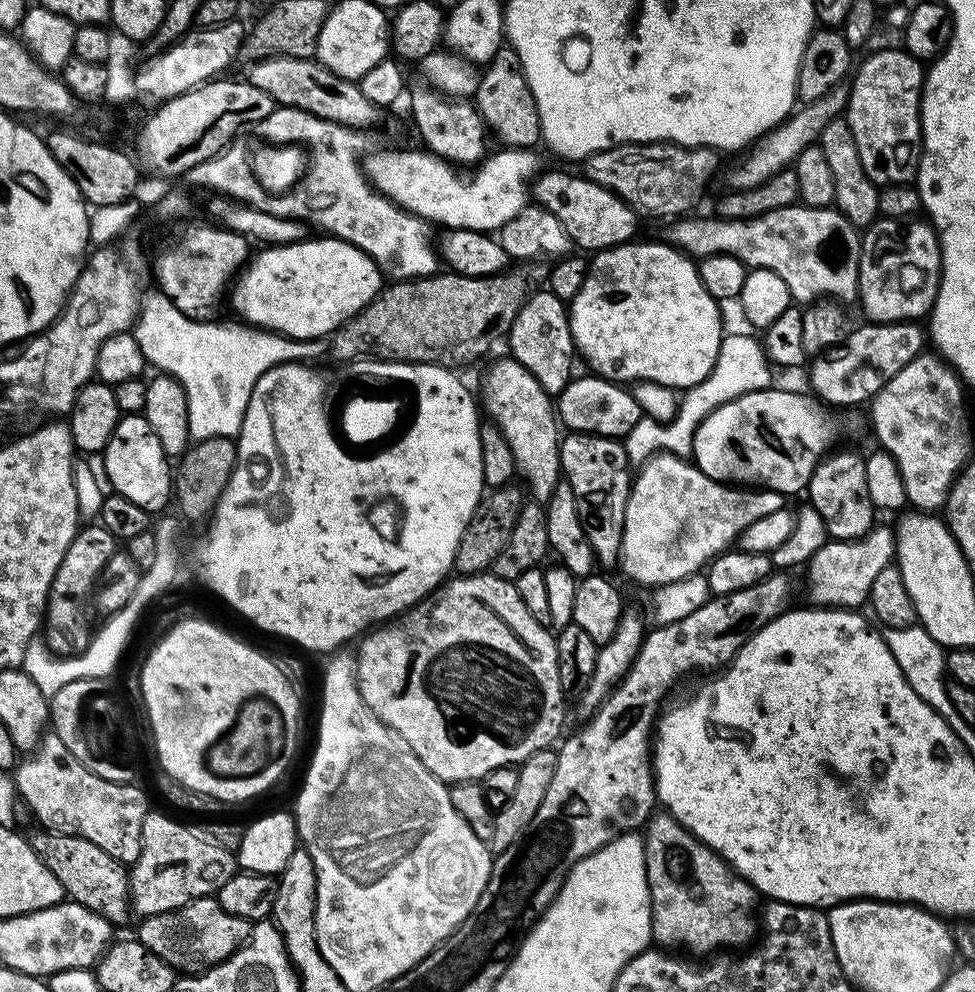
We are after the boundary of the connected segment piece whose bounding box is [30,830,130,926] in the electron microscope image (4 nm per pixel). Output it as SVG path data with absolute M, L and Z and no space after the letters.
M36 830L31 834L30 841L34 854L58 878L69 901L88 907L114 926L120 926L128 912L130 916L129 869L120 861L110 858L106 850L81 836L61 836L51 830Z

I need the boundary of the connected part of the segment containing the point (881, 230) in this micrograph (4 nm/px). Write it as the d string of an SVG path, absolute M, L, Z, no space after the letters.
M878 218L874 223L869 224L863 233L860 242L860 251L860 290L858 293L858 304L864 307L864 312L868 315L865 317L871 323L898 324L901 322L920 322L931 313L934 302L936 301L936 295L938 294L938 286L940 285L940 237L931 223L925 222L920 218L910 220L886 220Z

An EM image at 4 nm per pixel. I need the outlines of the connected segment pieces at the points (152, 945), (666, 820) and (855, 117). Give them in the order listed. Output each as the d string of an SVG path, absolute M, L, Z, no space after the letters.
M203 896L173 912L145 916L139 923L140 929L134 932L135 939L177 970L207 970L230 959L247 942L253 925L253 921L246 918L226 914L215 896Z
M667 814L653 815L651 819L649 819L646 827L643 829L642 835L644 838L644 857L646 858L648 889L650 890L650 898L652 899L652 938L661 949L684 950L680 948L689 948L692 952L712 952L715 948L724 948L720 950L728 950L732 948L740 948L743 944L749 943L748 945L751 945L753 943L751 940L754 939L755 936L757 939L758 920L757 917L756 920L752 917L752 911L756 908L758 893L756 889L752 887L752 883L748 880L742 879L737 872L733 872L732 869L728 867L727 862L725 862L720 855L718 855L714 850L707 848L701 840L696 839L691 832L685 830L673 816L669 816Z
M896 46L896 48L884 48L881 52L866 57L861 64L859 61L851 77L852 93L848 95L846 119L854 134L854 143L858 145L862 167L877 186L912 184L916 179L916 171L920 169L922 151L920 96L924 93L925 75L925 65L914 59L909 52L905 52L903 47Z

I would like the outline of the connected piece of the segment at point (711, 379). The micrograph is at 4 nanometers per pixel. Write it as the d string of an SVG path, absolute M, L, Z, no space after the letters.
M736 332L733 336L732 333L725 335L720 341L718 358L710 374L679 397L674 418L665 422L641 415L638 426L634 426L634 430L630 430L630 434L623 437L622 443L629 461L643 462L658 452L671 452L674 456L691 457L692 436L696 433L696 427L723 404L728 404L751 392L763 392L765 388L773 387L771 371L773 372L773 369L770 367L768 355L765 354L763 343L757 337L755 340L744 332Z

